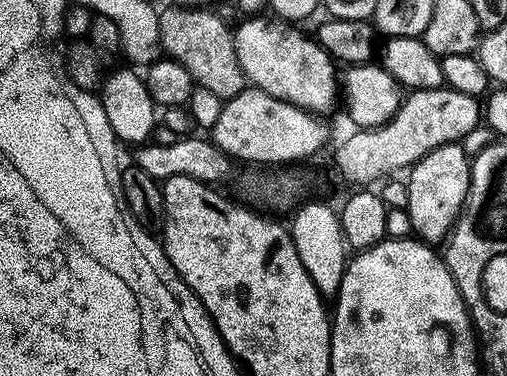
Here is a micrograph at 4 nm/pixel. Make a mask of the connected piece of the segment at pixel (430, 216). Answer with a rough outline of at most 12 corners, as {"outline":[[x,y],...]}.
{"outline":[[462,143],[410,169],[412,233],[442,245],[471,192]]}

